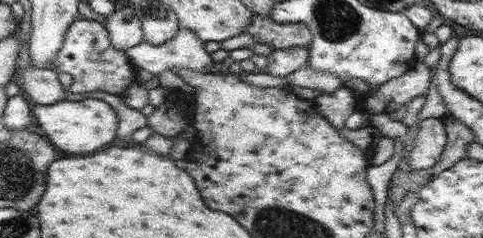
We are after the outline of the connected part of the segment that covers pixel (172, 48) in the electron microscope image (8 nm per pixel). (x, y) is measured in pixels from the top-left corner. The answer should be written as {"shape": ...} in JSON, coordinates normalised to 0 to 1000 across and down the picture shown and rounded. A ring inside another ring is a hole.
{"shape":[[[373,113],[366,147],[340,189],[315,189],[294,172],[259,218],[275,273],[294,282],[313,315],[325,315],[358,282],[422,307],[433,282],[447,277],[422,197],[424,181],[400,122]]]}

